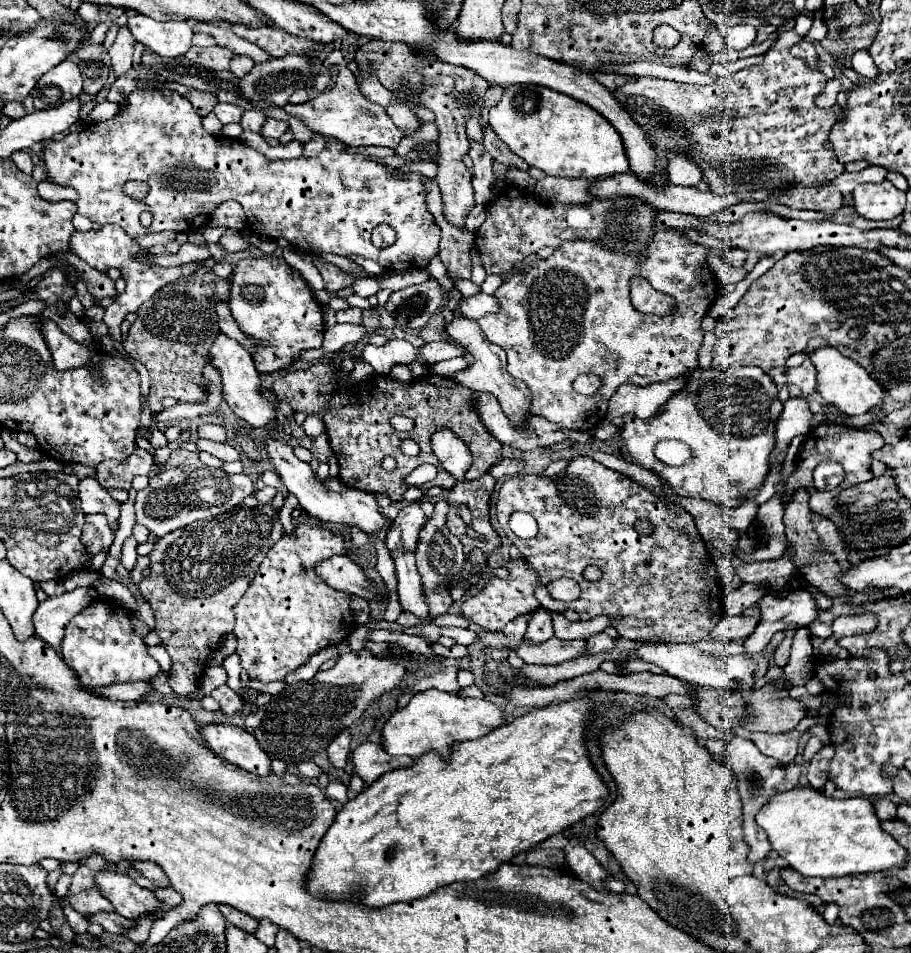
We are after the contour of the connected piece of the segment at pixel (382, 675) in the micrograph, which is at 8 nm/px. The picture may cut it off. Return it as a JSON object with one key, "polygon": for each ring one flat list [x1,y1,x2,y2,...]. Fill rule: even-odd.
{"polygon":[[341,640,335,648,339,658,331,670,317,672,307,682,285,686,283,692,271,696,265,704,265,718,253,730,253,736,271,758,279,758,287,764,311,760,329,772,333,768,325,752,329,742,359,720,371,700,391,692,405,678,405,668,401,668,401,660,397,658,375,658,367,650,353,652,347,640]]}

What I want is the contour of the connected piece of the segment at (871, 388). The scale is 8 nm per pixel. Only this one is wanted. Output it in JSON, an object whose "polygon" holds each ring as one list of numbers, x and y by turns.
{"polygon":[[819,346,817,350,809,352,809,360,817,368,817,392,823,396,827,404,835,406,839,412,845,412,849,416,861,416,869,412,873,406,879,406,885,400,887,392,865,372,865,368,861,368,851,358,839,354,841,352,831,346]]}

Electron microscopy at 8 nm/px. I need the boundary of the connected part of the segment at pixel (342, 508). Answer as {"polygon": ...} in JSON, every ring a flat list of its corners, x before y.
{"polygon":[[267,438,265,440,265,450,277,470,277,474,281,476,285,488,289,492,293,492,299,498,299,506,311,516,311,518,319,518,321,522,331,522,331,524,343,524,343,526,357,526,361,532,365,534,381,534,381,532,389,532,393,528,393,520,383,516,379,512,379,504,377,498,371,496,369,492,359,492,359,490,341,490,341,492,331,492,327,490,311,472,311,466,307,462,301,462,299,458,295,458,293,448,289,444,285,444,283,440,273,440]]}

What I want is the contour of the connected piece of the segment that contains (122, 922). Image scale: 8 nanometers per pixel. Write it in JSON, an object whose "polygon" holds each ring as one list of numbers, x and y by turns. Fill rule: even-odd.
{"polygon":[[99,912,99,914,95,914,95,916,89,916,89,922,101,924,103,930,105,930,105,932,111,932,111,934,125,934,125,932,131,928,131,924,133,924,131,920,119,916,117,912,111,912,111,914]]}

